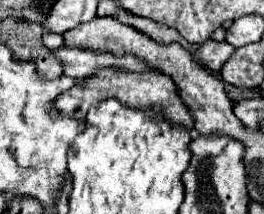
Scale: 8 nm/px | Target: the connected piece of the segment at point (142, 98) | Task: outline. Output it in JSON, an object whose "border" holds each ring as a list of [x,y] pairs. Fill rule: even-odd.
{"border":[[[106,68],[106,72],[98,72],[98,76],[94,76],[90,80],[80,80],[78,84],[74,84],[74,88],[70,88],[62,96],[58,96],[58,100],[54,100],[54,108],[58,108],[58,112],[62,112],[62,116],[74,116],[76,120],[84,120],[88,108],[106,98],[118,98],[122,104],[132,106],[132,108],[162,108],[166,112],[166,118],[174,120],[174,124],[186,126],[188,130],[194,128],[194,122],[176,92],[176,84],[168,76],[154,72],[154,70],[150,70],[150,72],[118,72],[118,68]]]}

